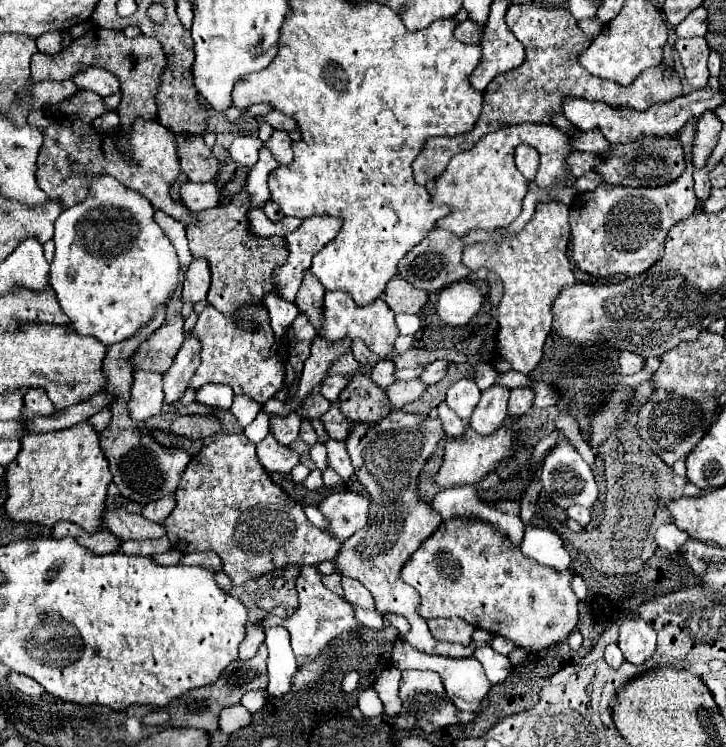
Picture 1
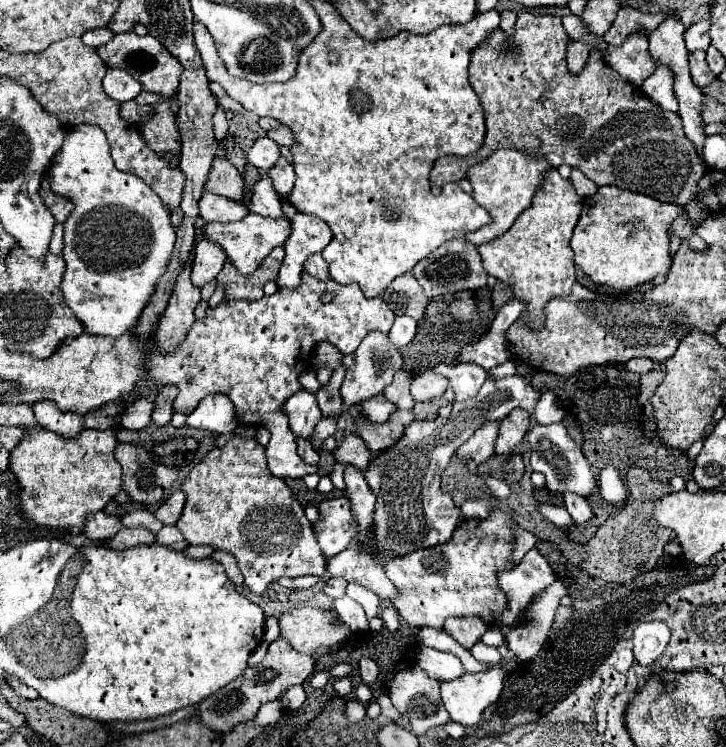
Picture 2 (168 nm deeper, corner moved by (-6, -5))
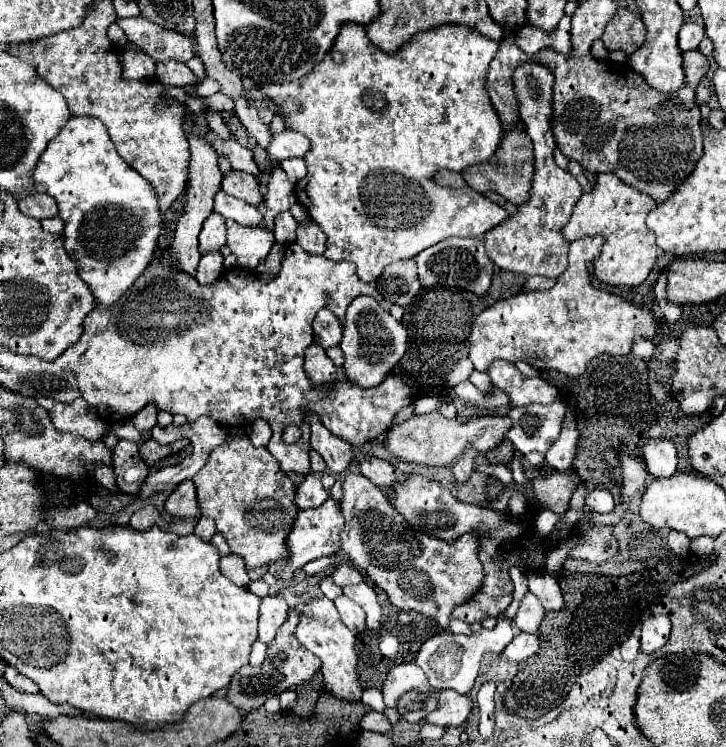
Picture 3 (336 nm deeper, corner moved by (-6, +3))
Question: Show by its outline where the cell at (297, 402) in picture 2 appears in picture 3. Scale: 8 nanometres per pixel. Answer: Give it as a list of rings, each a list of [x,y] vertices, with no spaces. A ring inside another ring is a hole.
[[[305,413],[305,421],[311,427],[311,447],[319,455],[323,455],[329,471],[333,471],[333,473],[345,471],[349,461],[353,459],[349,443],[331,435],[315,413]]]

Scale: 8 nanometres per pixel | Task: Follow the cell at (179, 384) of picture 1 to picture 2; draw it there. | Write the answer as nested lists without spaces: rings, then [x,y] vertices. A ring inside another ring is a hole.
[[[163,387],[157,397],[153,399],[153,405],[155,405],[155,411],[151,415],[153,423],[163,427],[171,421],[173,417],[173,399],[175,399],[175,393],[177,393],[177,387]]]

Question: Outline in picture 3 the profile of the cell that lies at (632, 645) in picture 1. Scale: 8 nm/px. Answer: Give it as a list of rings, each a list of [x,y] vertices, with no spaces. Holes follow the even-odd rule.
[[[653,615],[641,623],[641,651],[653,653],[665,645],[671,633],[671,623],[665,615]]]

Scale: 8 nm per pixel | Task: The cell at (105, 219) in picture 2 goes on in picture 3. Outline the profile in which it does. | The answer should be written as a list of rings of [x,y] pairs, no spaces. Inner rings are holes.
[[[71,117],[39,157],[33,179],[35,191],[55,197],[59,205],[59,217],[65,221],[65,251],[75,261],[81,281],[89,285],[99,307],[115,305],[155,257],[157,239],[163,231],[163,213],[155,187],[119,157],[105,125],[95,117]]]

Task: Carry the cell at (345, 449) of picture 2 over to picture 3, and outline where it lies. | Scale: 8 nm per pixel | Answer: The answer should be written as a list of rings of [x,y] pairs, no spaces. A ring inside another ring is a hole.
[[[365,455],[365,459],[359,461],[359,471],[367,479],[371,479],[379,489],[389,489],[397,481],[393,465],[387,463],[385,459],[379,459],[373,455]]]

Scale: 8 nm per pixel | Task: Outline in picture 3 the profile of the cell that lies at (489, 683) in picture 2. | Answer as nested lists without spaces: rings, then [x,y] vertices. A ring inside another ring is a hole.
[[[451,689],[439,691],[439,709],[427,715],[427,721],[435,723],[435,725],[443,725],[443,727],[459,727],[467,721],[471,709],[473,709],[473,701],[469,695],[459,695]]]

